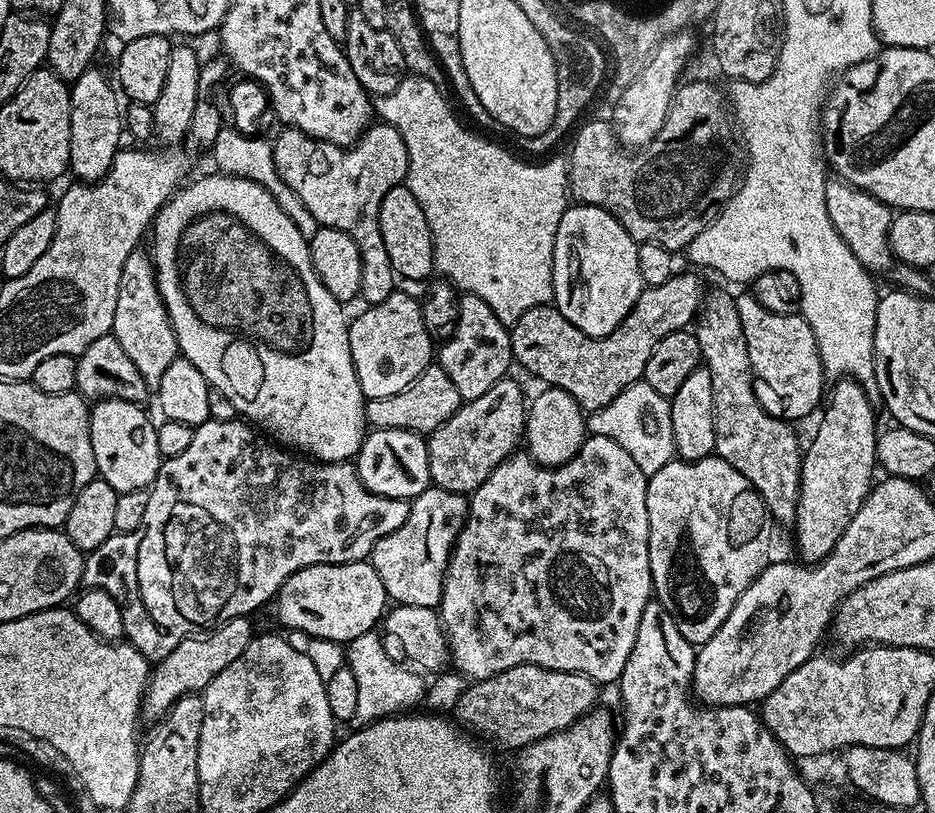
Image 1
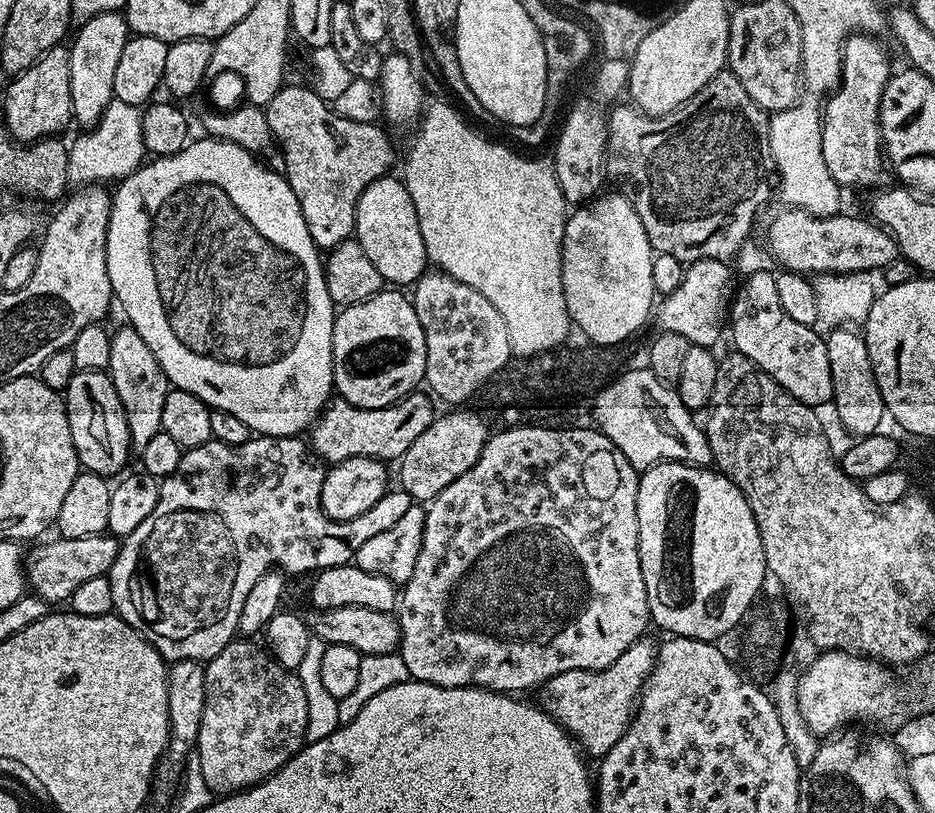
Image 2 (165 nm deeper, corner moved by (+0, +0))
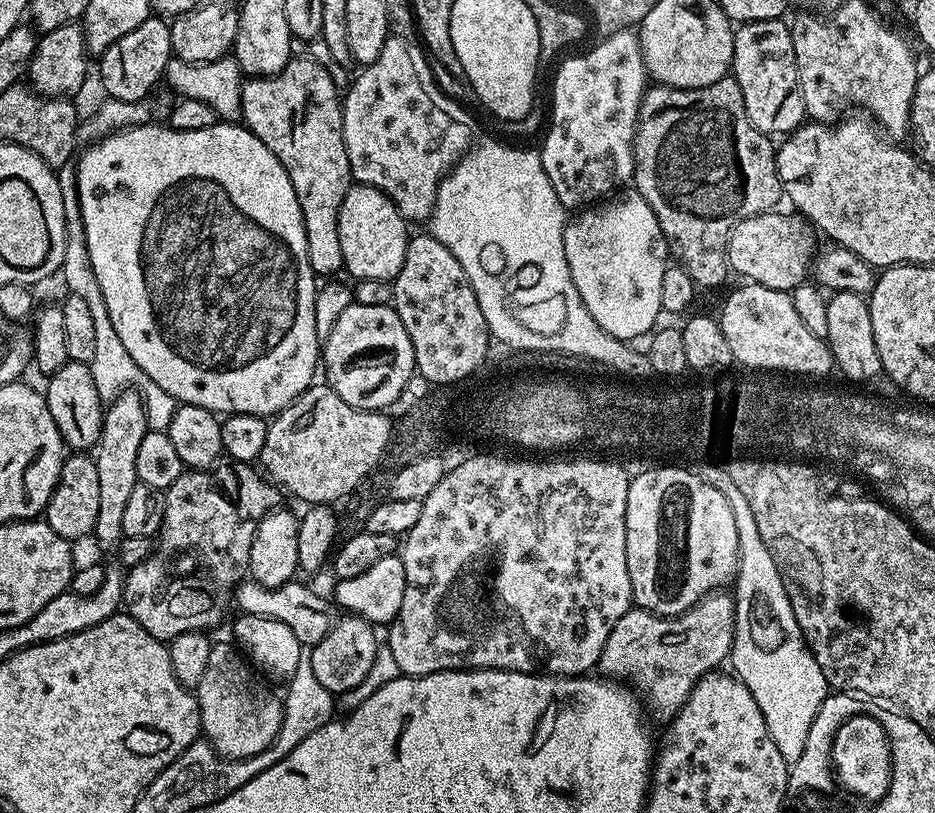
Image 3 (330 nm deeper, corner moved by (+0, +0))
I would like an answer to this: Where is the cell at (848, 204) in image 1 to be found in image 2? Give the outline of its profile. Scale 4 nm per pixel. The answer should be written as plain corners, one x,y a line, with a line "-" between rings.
872,34
848,37
844,43
844,61
840,64
840,85
822,104
822,158
826,158
830,178
844,190
884,190
894,180
893,173
886,167
880,138
880,103
890,69
888,56
876,40
879,39

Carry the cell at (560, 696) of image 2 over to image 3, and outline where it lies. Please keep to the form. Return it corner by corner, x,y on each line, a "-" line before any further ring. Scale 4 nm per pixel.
728,590
709,592
681,616
655,616
644,608
633,607
622,614
614,630
610,630
610,638
606,638
606,646
600,655
598,672
601,677
631,686
642,697
647,711
648,708
652,711
654,719
668,722
688,700
697,682
707,672
717,671
729,659
734,634
735,602
733,593

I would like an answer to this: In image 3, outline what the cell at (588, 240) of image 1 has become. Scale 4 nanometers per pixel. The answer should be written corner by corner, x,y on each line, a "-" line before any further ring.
624,190
611,198
605,198
583,210
564,225
564,249
570,266
570,278
586,306
590,318
619,340
636,342
639,336
647,337
657,327
656,319
662,316
662,274
670,267
668,243
658,226
654,210
635,190

